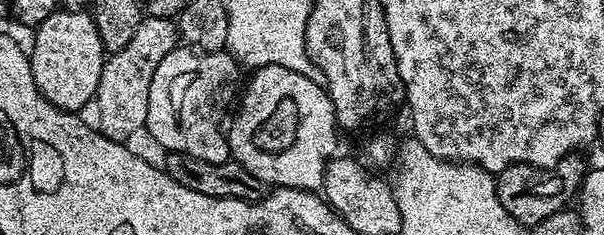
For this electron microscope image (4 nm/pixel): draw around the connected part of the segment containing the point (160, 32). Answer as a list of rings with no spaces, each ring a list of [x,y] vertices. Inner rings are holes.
[[[144,17],[137,25],[137,33],[125,45],[125,49],[110,52],[101,69],[101,81],[95,90],[93,107],[99,110],[98,131],[106,139],[118,143],[130,140],[130,135],[142,132],[147,125],[149,113],[149,85],[157,65],[161,65],[169,52],[177,46],[177,27],[172,20],[161,17]]]

